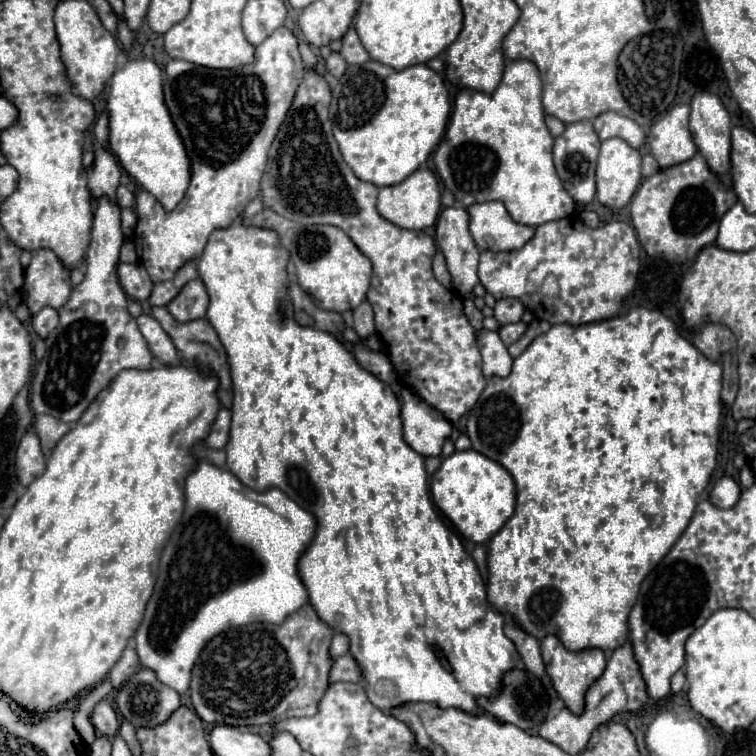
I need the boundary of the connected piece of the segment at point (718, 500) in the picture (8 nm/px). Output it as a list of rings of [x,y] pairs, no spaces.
[[[721,478],[709,496],[709,500],[719,508],[733,508],[741,496],[741,486],[731,478]]]

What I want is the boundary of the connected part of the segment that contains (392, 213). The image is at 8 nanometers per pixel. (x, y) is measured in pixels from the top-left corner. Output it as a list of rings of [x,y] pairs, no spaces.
[[[421,168],[421,170],[415,170],[401,184],[379,188],[377,210],[385,220],[389,220],[391,224],[395,224],[399,228],[407,228],[407,230],[431,228],[441,212],[441,192],[439,192],[439,182],[435,178],[435,174],[427,168]]]

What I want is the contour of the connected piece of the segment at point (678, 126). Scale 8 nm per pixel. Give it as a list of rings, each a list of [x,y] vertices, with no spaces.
[[[689,104],[673,106],[659,122],[649,130],[651,154],[661,168],[681,164],[695,156],[697,146],[689,132]]]

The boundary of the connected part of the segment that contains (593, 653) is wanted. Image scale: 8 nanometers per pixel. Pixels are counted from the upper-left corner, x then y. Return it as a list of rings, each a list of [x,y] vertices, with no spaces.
[[[553,634],[545,636],[541,640],[541,652],[543,652],[543,660],[545,660],[545,668],[547,674],[553,682],[553,688],[557,690],[559,698],[565,702],[565,706],[571,712],[583,712],[583,696],[587,692],[587,688],[591,686],[591,680],[597,680],[603,674],[605,668],[605,654],[599,648],[589,648],[589,650],[579,650],[579,652],[571,652],[567,650],[561,640]]]

